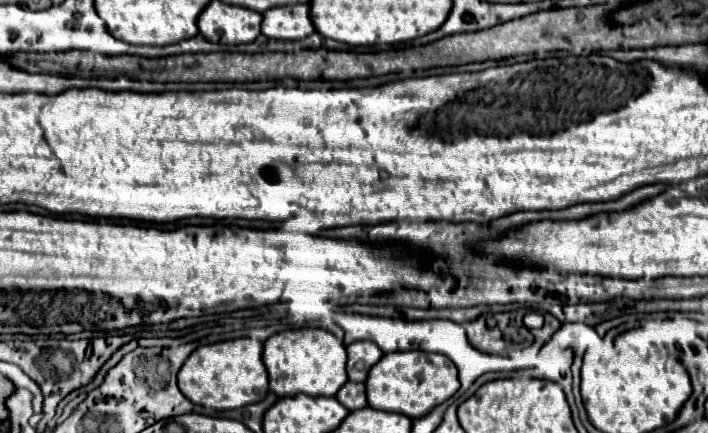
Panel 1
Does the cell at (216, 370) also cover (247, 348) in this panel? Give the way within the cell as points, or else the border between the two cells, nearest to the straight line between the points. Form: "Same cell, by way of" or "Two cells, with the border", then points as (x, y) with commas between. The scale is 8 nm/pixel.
Same cell, by way of (221, 362), (242, 357)

